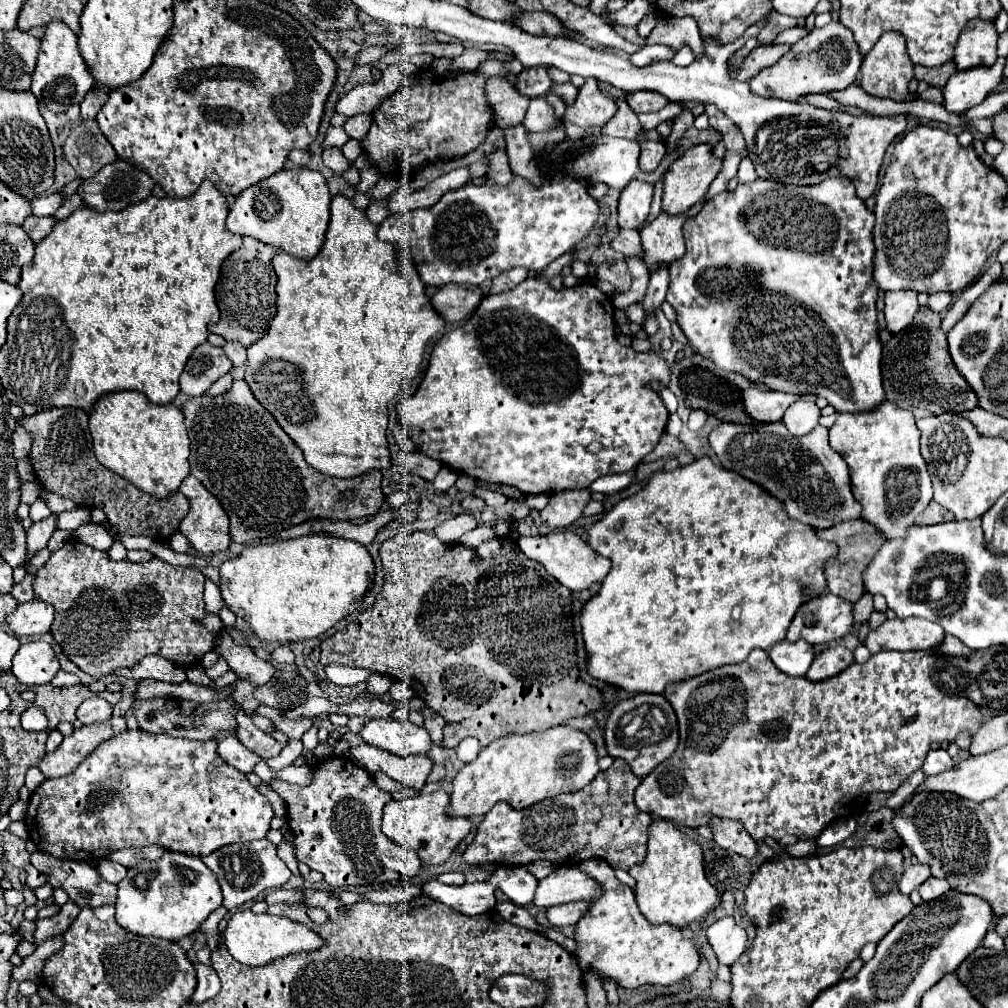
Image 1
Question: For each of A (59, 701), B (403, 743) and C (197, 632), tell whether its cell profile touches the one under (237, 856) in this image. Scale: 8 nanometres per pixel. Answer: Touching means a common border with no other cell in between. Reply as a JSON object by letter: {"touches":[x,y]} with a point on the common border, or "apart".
{"A":"apart","B":"apart","C":"apart"}

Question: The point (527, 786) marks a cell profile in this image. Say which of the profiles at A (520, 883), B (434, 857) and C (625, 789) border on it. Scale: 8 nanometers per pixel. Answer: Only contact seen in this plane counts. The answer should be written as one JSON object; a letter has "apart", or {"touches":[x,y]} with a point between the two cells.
{"A":"apart","B":{"touches":[453,815]},"C":{"touches":[541,799]}}

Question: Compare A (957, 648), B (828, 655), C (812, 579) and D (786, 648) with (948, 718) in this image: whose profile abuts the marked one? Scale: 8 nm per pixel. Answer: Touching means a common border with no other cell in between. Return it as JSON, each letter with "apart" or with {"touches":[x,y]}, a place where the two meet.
{"A":{"touches":[940,651]},"B":{"touches":[828,677]},"C":{"touches":[714,668]},"D":{"touches":[779,669]}}

